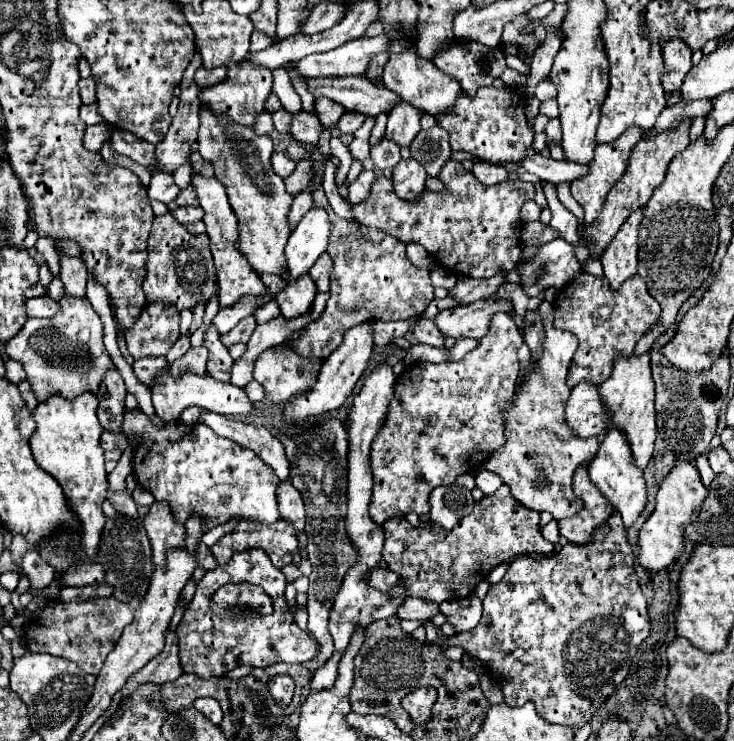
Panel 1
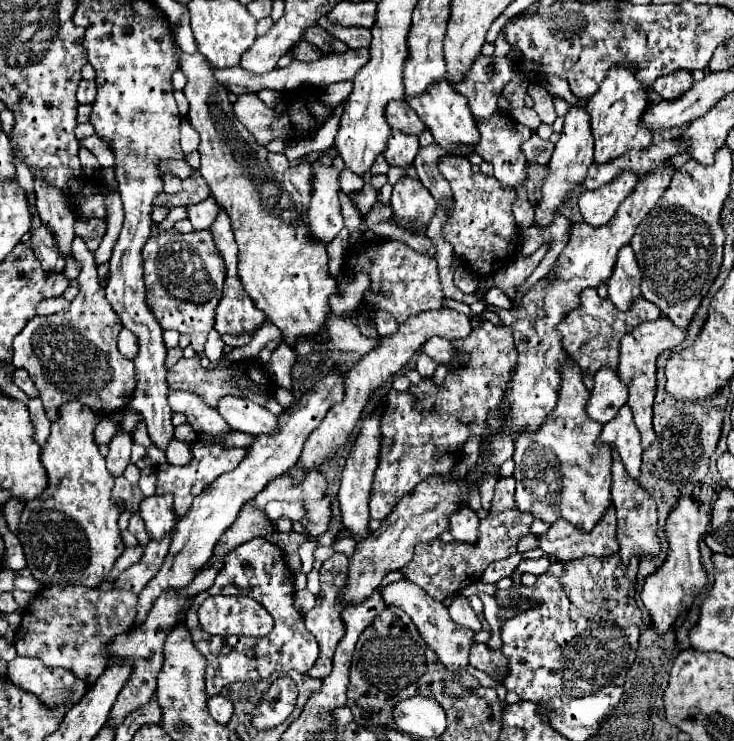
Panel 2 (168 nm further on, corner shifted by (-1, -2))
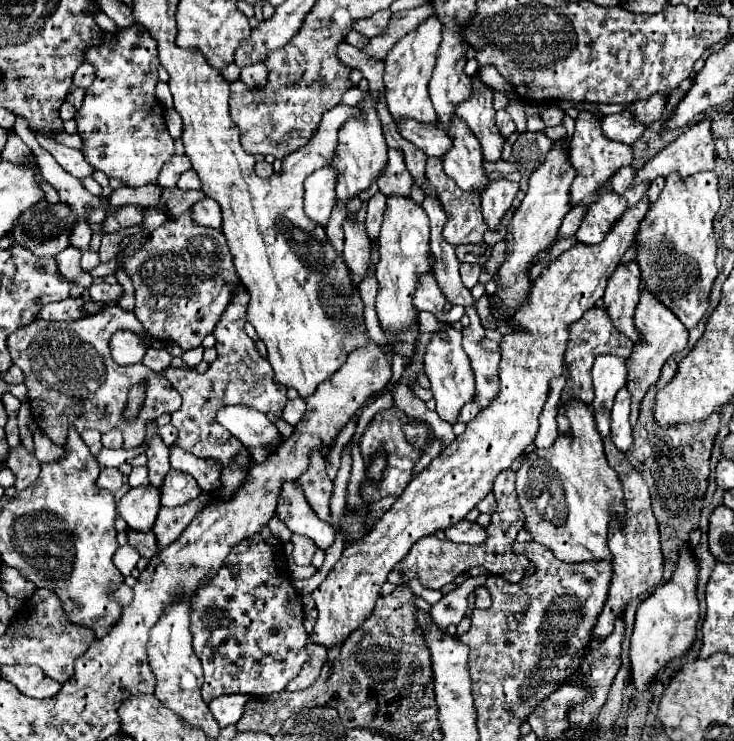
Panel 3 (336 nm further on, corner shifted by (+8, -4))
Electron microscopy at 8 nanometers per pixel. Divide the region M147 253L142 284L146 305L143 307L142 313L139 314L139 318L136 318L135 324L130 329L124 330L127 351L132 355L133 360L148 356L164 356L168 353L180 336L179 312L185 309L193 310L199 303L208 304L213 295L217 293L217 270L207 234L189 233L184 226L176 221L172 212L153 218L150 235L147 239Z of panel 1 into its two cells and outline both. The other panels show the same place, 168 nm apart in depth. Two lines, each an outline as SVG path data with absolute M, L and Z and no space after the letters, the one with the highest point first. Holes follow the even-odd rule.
M172 212L155 216L147 239L148 257L144 262L143 294L146 304L164 301L176 312L193 310L199 303L208 304L217 293L217 270L206 233L189 233L176 221Z
M164 301L146 304L130 329L124 330L127 351L133 360L168 353L180 336L180 315Z

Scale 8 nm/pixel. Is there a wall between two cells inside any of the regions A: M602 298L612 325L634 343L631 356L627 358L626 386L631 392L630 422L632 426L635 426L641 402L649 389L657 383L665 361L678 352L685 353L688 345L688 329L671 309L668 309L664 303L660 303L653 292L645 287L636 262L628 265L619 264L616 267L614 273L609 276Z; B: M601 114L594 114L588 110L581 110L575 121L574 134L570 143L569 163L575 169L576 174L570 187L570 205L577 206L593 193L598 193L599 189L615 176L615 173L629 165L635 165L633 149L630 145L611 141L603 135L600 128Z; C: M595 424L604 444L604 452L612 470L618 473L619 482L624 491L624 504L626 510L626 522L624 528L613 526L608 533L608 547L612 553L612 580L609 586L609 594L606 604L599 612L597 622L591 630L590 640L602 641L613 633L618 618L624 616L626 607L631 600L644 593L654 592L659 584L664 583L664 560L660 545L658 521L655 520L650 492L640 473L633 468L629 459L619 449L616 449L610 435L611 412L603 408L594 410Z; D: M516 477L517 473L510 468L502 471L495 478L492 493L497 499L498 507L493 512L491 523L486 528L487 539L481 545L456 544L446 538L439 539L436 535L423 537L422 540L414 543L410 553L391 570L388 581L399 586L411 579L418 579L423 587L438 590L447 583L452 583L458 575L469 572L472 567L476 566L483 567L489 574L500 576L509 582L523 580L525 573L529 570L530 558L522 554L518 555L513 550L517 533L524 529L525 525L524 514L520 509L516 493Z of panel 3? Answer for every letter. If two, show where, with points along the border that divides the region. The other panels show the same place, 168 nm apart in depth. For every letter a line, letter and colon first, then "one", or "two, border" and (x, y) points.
A: two, border (641, 281), (639, 283), (639, 300), (633, 314), (633, 322), (641, 340), (634, 344)
B: one
C: one
D: one

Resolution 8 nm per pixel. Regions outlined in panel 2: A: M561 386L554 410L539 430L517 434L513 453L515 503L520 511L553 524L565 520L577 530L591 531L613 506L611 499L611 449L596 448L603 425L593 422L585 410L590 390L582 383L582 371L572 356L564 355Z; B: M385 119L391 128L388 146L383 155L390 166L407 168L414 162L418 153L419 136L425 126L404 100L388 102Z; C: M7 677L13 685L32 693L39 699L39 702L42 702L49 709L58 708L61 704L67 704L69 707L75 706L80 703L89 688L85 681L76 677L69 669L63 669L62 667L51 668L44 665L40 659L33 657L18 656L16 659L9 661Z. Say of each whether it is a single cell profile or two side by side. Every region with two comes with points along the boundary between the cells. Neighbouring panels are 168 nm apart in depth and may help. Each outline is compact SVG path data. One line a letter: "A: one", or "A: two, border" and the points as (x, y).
A: one
B: two, border (391, 128), (400, 129), (404, 133), (416, 134), (418, 136)
C: one

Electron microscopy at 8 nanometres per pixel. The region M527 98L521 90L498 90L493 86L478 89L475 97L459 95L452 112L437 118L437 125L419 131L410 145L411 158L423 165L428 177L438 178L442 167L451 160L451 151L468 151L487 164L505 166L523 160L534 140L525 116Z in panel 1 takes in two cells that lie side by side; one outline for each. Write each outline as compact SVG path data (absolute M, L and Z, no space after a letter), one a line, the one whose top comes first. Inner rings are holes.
M488 86L478 89L475 97L469 97L462 92L454 110L438 117L437 123L449 132L451 150L468 151L487 164L515 164L526 158L526 150L534 140L525 116L527 100L521 90L516 88L502 91Z
M439 124L419 131L410 148L411 158L423 165L428 177L438 178L442 167L451 160L449 132Z

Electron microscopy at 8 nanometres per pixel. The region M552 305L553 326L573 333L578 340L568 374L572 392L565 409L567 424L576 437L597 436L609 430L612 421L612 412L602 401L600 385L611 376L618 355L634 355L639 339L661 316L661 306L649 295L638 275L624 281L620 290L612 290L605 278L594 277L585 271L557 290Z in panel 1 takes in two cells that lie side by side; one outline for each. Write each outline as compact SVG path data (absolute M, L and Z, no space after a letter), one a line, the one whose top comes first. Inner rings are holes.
M582 271L575 280L557 290L552 305L553 326L557 330L573 333L578 340L568 374L568 384L572 388L584 380L597 386L603 384L611 376L617 356L634 355L634 347L639 339L661 316L661 306L649 295L638 275L624 281L620 290L612 290L605 278Z
M581 381L572 388L565 413L576 437L597 436L610 429L612 412L602 401L600 386L590 381Z

